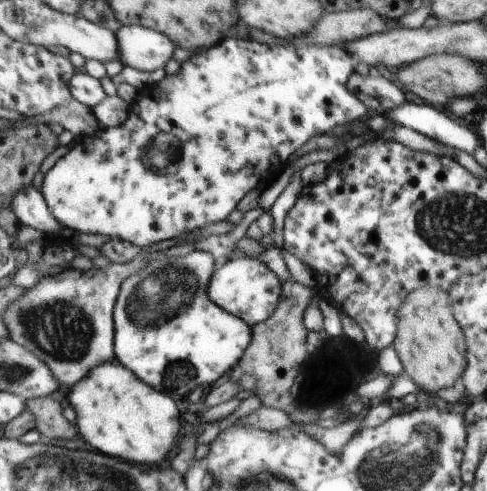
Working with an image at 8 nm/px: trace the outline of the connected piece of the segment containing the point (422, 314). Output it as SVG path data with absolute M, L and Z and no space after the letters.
M422 286L409 291L396 312L396 334L392 346L405 373L423 392L435 396L440 388L453 386L465 366L466 342L453 318L448 293Z

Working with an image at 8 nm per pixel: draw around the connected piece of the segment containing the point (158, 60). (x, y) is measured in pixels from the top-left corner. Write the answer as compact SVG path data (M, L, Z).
M125 25L116 35L123 65L143 72L155 72L174 58L176 44L158 30L143 25Z

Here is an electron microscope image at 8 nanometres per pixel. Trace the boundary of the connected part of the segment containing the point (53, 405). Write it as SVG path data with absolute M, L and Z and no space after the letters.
M48 397L30 398L26 401L27 410L36 418L36 429L48 439L61 438L69 440L77 436L77 428L65 416L65 401Z

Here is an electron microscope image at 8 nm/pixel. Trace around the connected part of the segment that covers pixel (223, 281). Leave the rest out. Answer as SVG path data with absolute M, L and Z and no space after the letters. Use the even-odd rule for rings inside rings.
M246 256L236 259L230 257L220 263L208 288L209 296L215 304L241 317L253 327L272 318L280 304L283 292L282 280L267 263Z

